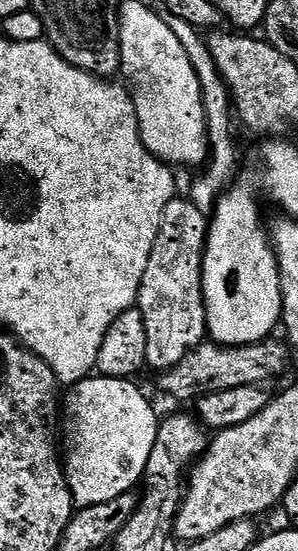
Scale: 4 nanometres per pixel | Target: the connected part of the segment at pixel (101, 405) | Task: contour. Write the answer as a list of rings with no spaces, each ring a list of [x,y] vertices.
[[[90,375],[68,390],[69,402],[63,405],[63,441],[69,444],[69,450],[64,450],[63,464],[77,509],[107,503],[107,499],[128,493],[134,488],[133,484],[136,481],[138,484],[145,476],[147,459],[151,459],[151,447],[155,447],[159,416],[153,410],[152,403],[133,384],[132,380],[124,377]]]

